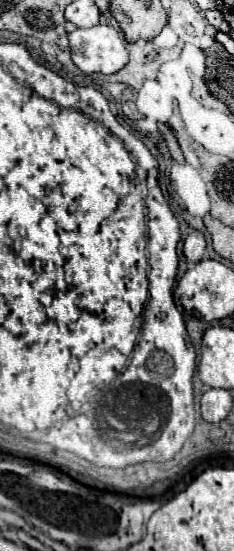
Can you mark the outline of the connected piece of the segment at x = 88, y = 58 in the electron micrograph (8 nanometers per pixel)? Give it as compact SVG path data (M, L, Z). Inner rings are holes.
M96 24L88 30L68 34L72 62L86 74L114 74L128 62L128 52L122 36L110 24Z

